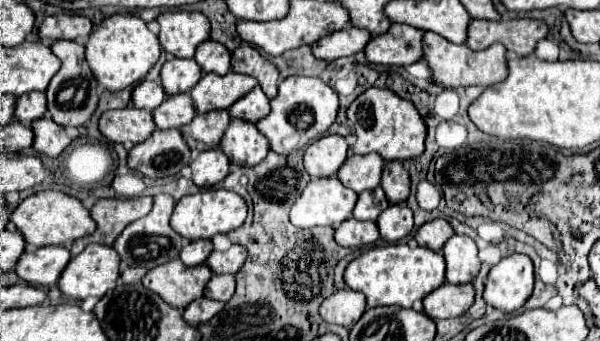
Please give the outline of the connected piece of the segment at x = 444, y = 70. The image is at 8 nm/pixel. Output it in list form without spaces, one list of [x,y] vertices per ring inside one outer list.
[[[437,33],[423,35],[423,59],[431,69],[431,81],[439,87],[467,87],[467,85],[481,85],[489,87],[499,83],[507,77],[507,59],[505,47],[501,43],[493,43],[487,49],[471,51],[467,45],[455,45]]]

